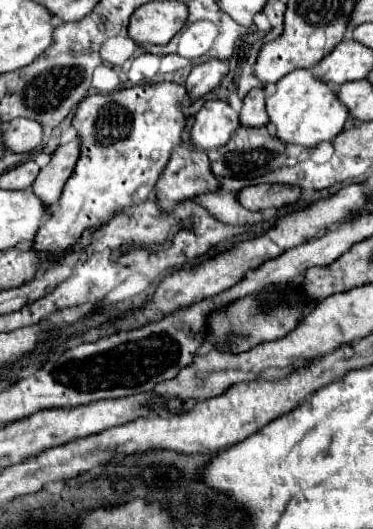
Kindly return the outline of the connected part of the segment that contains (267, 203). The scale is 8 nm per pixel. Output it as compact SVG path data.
M255 184L237 192L237 200L247 210L281 208L285 204L297 202L299 196L301 196L299 186L289 186L289 184Z

